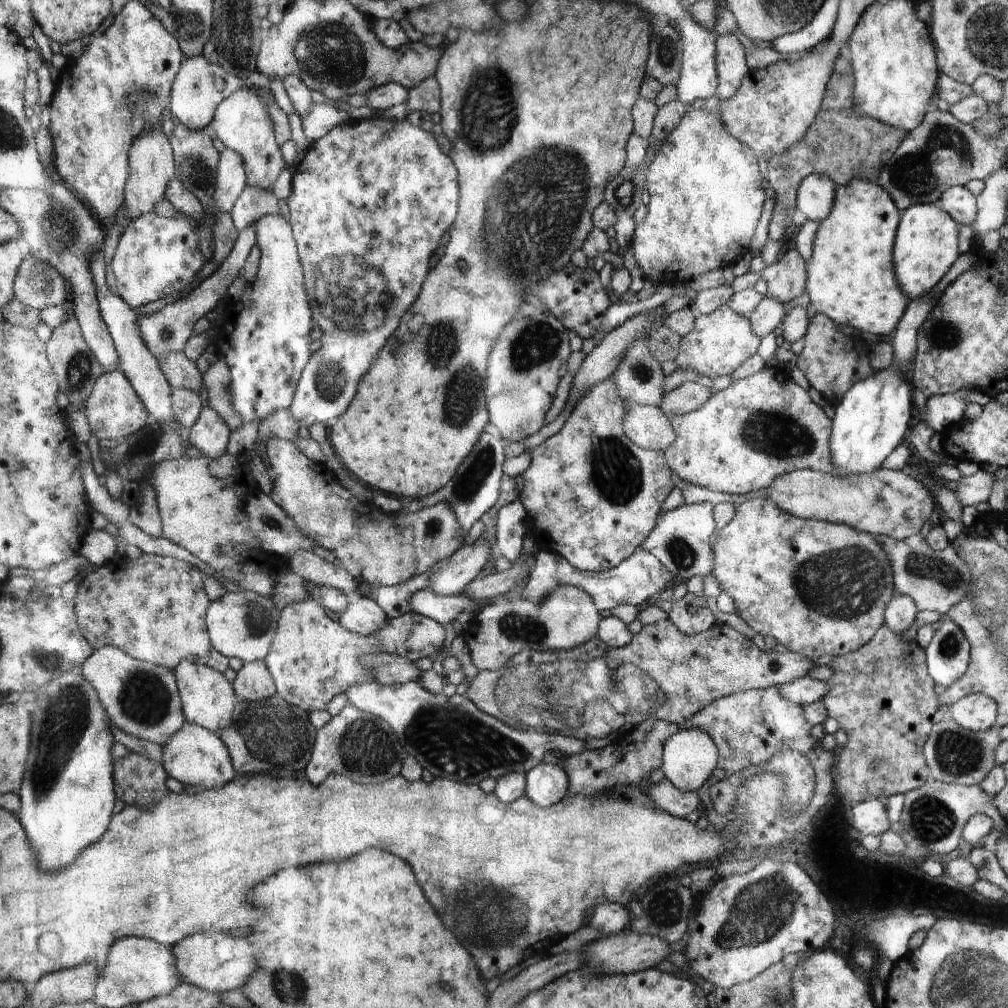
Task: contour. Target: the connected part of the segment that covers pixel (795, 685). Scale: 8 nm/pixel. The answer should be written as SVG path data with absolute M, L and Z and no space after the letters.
M809 675L779 687L782 696L802 706L820 701L829 693L829 690L830 685L826 681L814 679Z

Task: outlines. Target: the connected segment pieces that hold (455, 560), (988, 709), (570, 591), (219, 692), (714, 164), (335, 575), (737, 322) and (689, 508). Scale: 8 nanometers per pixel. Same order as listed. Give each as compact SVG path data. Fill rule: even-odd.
M483 538L463 545L446 562L439 563L439 569L429 576L426 589L439 595L459 595L479 576L490 554L495 554L495 549L490 548Z
M970 693L948 708L947 717L971 731L985 731L995 726L997 704L982 693Z
M529 574L520 577L505 595L498 595L492 603L474 614L466 644L471 660L480 671L495 671L521 650L570 650L596 637L600 620L593 597L581 588L565 584L550 596L535 603L523 595Z
M190 659L184 660L173 672L176 674L177 688L180 690L181 703L184 705L188 723L199 724L216 734L232 726L236 694L232 690L232 683L228 682L221 672L207 664L196 664Z
M688 108L676 128L663 140L645 175L650 201L646 220L635 228L632 254L646 279L649 279L646 256L656 262L656 266L662 266L662 274L670 274L676 282L686 282L714 268L732 264L750 248L766 196L760 186L754 152L730 134L718 114L705 108Z
M312 549L296 552L287 566L306 582L334 587L345 595L356 591L358 582L344 566L325 562Z
M727 304L707 315L696 314L693 329L681 337L680 352L675 362L681 369L690 369L703 377L732 375L746 359L756 355L761 338L753 331L750 321L735 313Z
M710 501L681 505L663 512L652 534L646 538L644 544L638 550L645 550L658 557L670 572L674 573L675 580L688 582L692 576L710 575L712 572L712 546L710 539L714 532L714 518L712 518L712 508L715 504Z

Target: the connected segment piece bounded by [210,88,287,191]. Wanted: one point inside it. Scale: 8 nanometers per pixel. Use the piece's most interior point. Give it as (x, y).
(242, 122)

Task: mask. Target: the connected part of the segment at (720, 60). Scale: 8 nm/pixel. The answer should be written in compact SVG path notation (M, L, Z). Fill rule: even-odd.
M714 30L714 34L716 34L716 45L717 45L717 56L716 56L716 65L717 65L717 80L719 81L717 86L717 92L716 95L719 99L727 99L731 96L734 96L734 94L737 93L737 90L740 88L742 79L744 78L744 75L749 71L748 64L746 64L746 57L745 57L745 48L742 46L742 43L738 40L736 35L734 34L717 34L716 30Z

